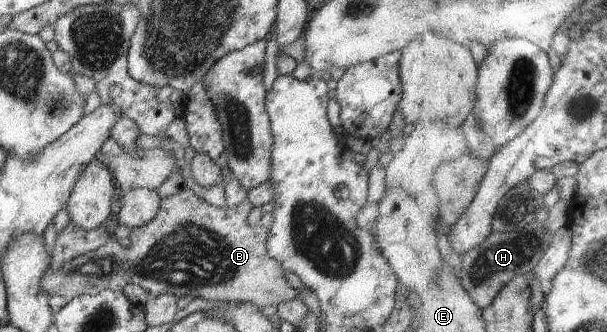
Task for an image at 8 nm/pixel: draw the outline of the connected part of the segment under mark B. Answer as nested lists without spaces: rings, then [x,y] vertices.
[[[183,188],[181,192],[177,192],[177,194],[173,196],[162,198],[160,206],[161,208],[159,208],[157,216],[155,216],[151,222],[140,226],[138,229],[131,229],[131,244],[128,247],[123,247],[118,240],[113,237],[105,246],[98,248],[96,251],[88,252],[87,254],[74,258],[71,262],[67,262],[67,264],[63,264],[57,272],[51,267],[47,268],[45,274],[43,274],[43,280],[41,280],[41,290],[43,290],[43,293],[48,295],[49,298],[52,295],[58,294],[59,296],[65,296],[65,298],[71,300],[71,298],[74,299],[83,295],[96,295],[99,294],[99,292],[103,292],[103,290],[123,291],[126,284],[137,284],[141,289],[143,288],[144,291],[146,290],[146,292],[149,292],[151,297],[157,297],[161,294],[173,294],[177,298],[181,296],[193,296],[193,298],[202,298],[209,302],[226,301],[230,304],[249,302],[256,307],[265,307],[267,305],[279,306],[279,304],[283,304],[283,302],[297,299],[298,290],[291,287],[290,283],[287,282],[287,279],[283,276],[284,268],[277,260],[273,260],[273,258],[267,254],[265,242],[267,242],[268,229],[261,224],[255,226],[247,224],[247,216],[249,216],[251,208],[254,207],[250,201],[247,200],[243,202],[243,204],[239,204],[239,206],[231,207],[226,205],[225,207],[215,207],[197,197],[191,190]]]

